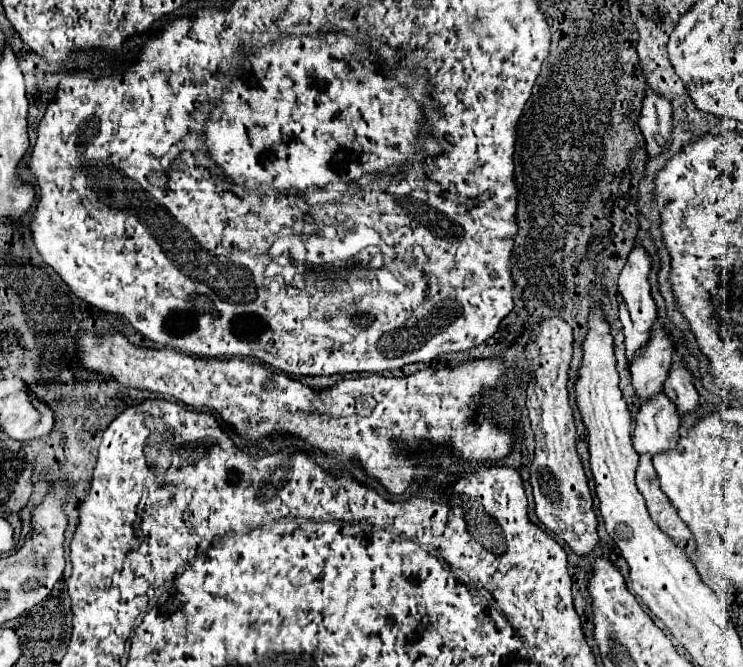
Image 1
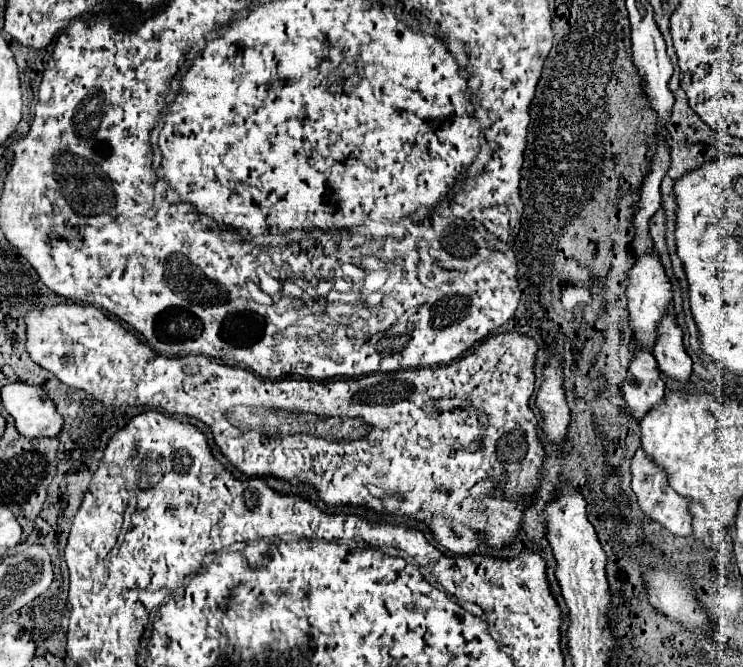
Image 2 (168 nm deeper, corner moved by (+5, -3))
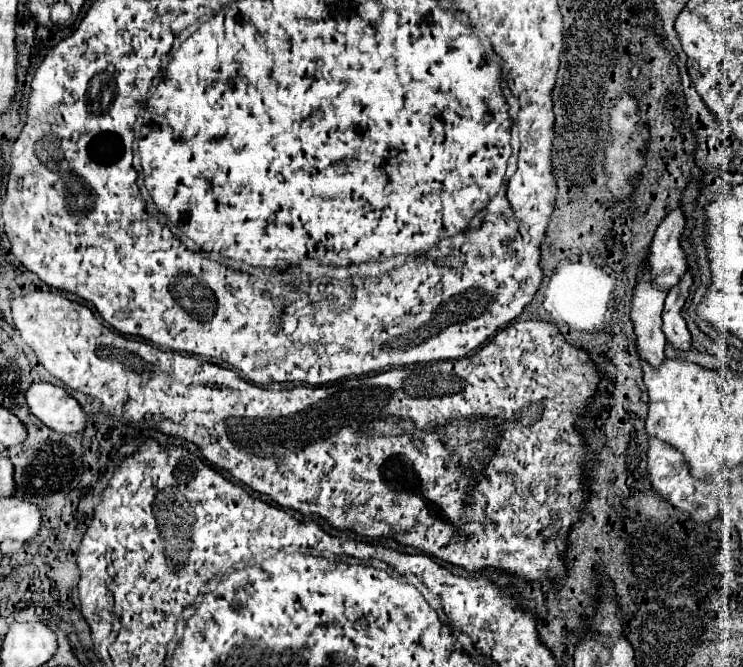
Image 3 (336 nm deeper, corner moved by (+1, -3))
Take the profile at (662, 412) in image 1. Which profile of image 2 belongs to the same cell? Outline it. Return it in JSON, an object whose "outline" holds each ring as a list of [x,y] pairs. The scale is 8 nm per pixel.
{"outline":[[[638,351],[630,361],[624,381],[624,397],[632,415],[640,421],[648,409],[662,403],[664,391],[666,385],[652,351]]]}

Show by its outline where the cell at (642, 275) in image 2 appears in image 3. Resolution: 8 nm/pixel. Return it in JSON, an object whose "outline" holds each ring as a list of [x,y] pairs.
{"outline":[[[674,209],[664,217],[664,221],[658,225],[648,253],[648,275],[652,283],[660,291],[670,291],[676,287],[682,279],[682,273],[686,271],[686,259],[684,251],[678,243],[684,229],[684,215],[680,209]]]}

